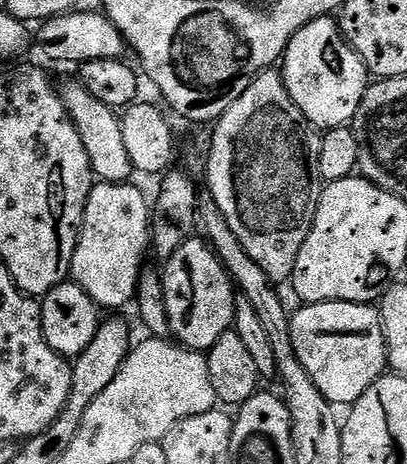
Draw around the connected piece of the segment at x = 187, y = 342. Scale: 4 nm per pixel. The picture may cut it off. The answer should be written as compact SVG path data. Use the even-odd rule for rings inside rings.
M192 235L163 261L163 291L167 299L170 334L184 348L207 351L219 335L233 329L238 294L223 263L209 248L208 241ZM198 237L198 238L197 238ZM177 337L178 338L177 338Z

